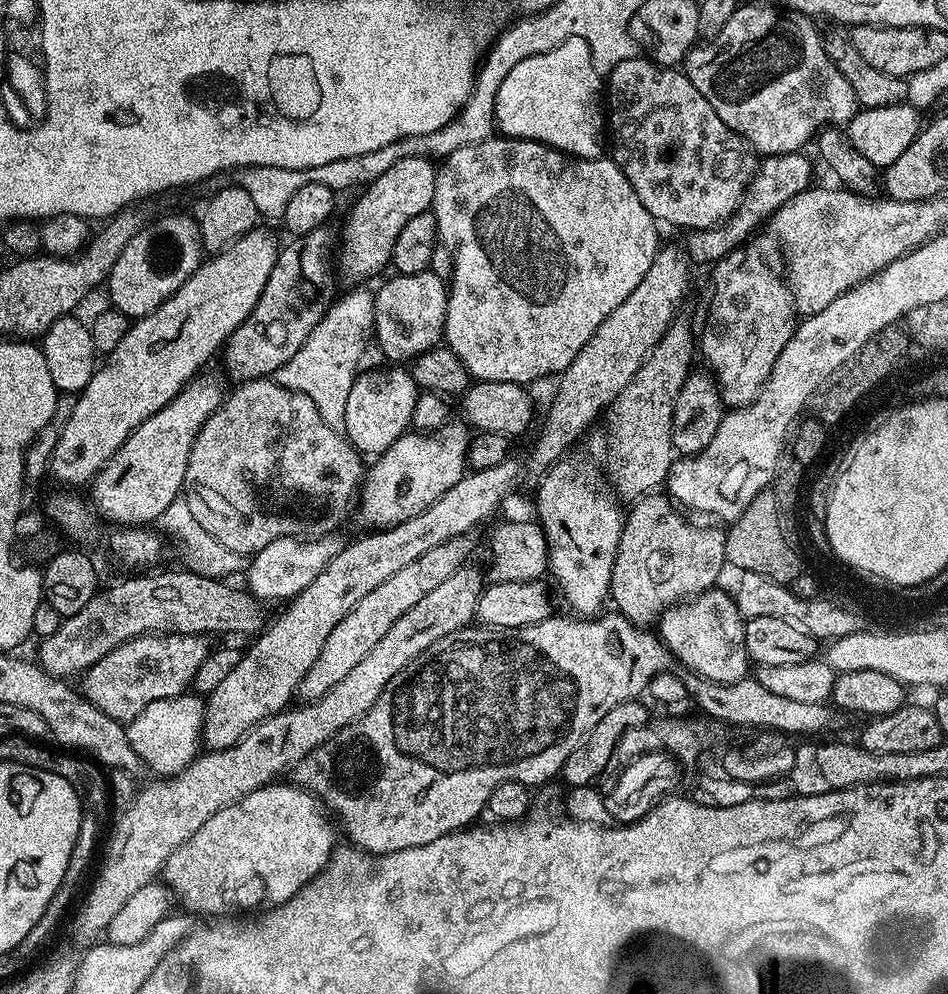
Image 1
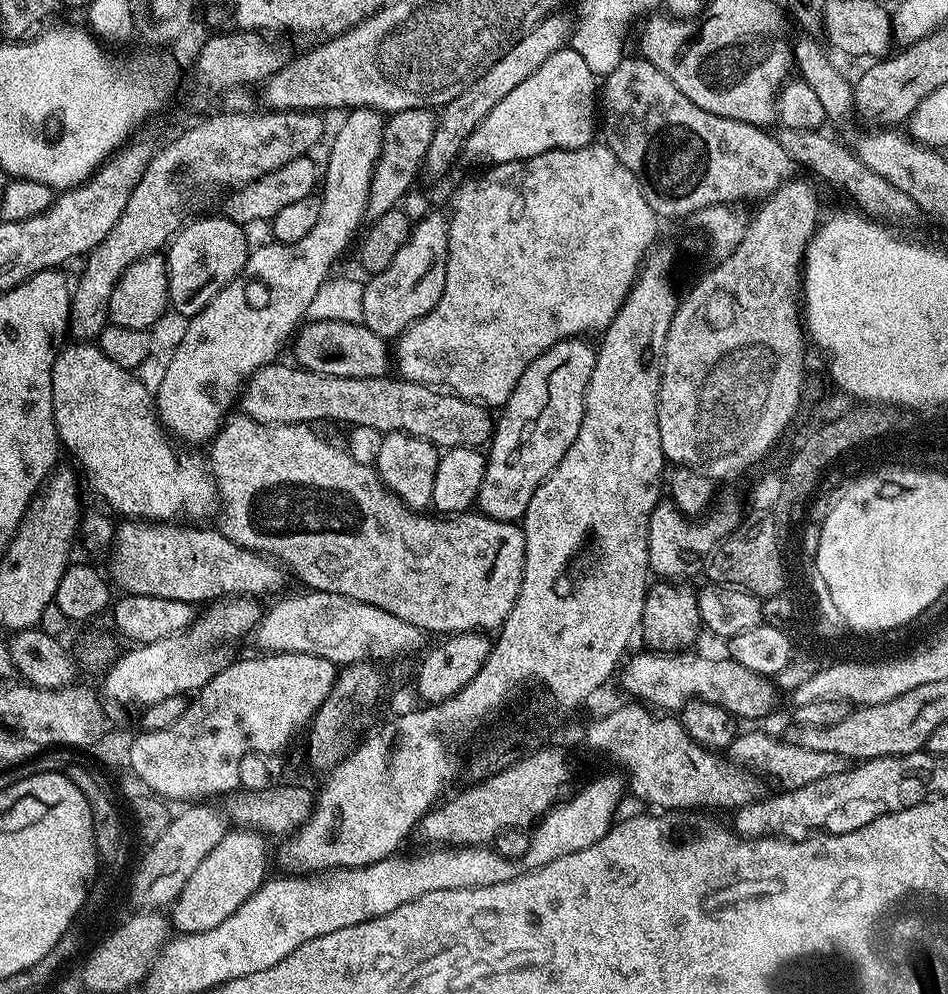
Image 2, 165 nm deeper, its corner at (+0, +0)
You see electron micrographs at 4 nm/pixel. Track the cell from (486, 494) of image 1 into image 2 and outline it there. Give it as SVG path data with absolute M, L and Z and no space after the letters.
M573 338L550 346L518 378L518 386L514 386L495 421L494 435L486 452L486 474L474 501L483 515L495 520L523 521L534 490L562 462L566 450L570 450L570 442L578 438L586 386L596 361L595 351L583 344L581 339Z

